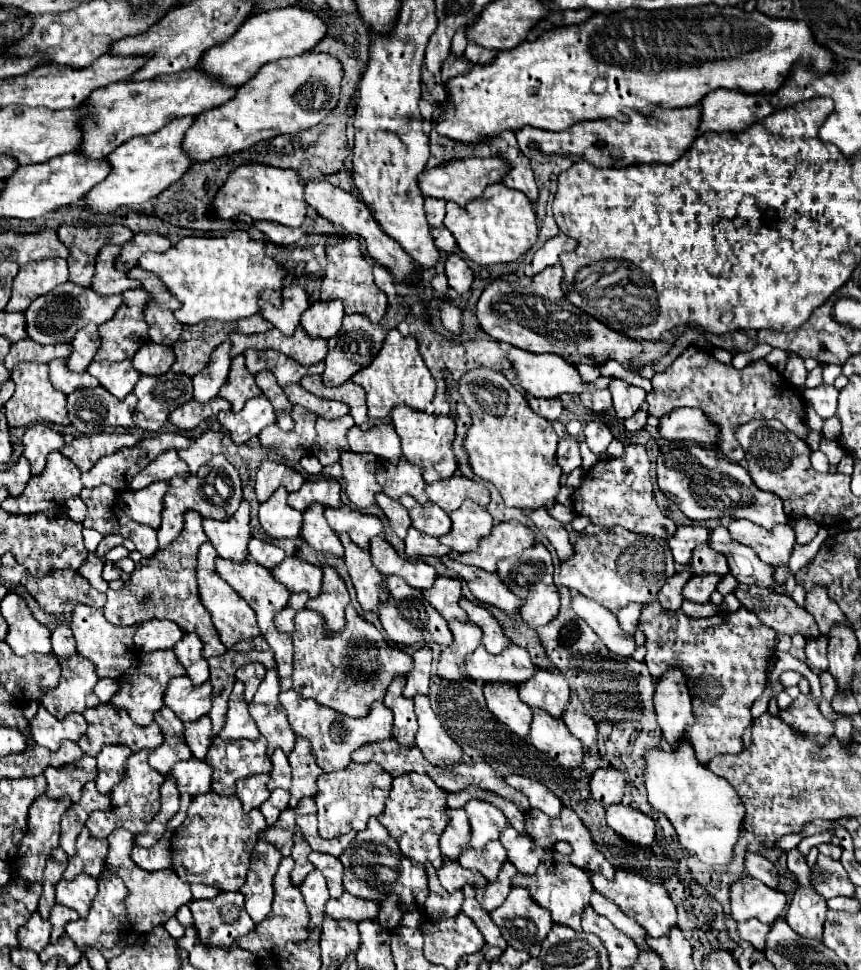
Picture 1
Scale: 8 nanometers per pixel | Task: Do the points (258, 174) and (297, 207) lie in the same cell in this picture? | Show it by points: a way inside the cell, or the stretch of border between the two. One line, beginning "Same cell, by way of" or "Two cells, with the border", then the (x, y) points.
Same cell, by way of (266, 196), (284, 202)

